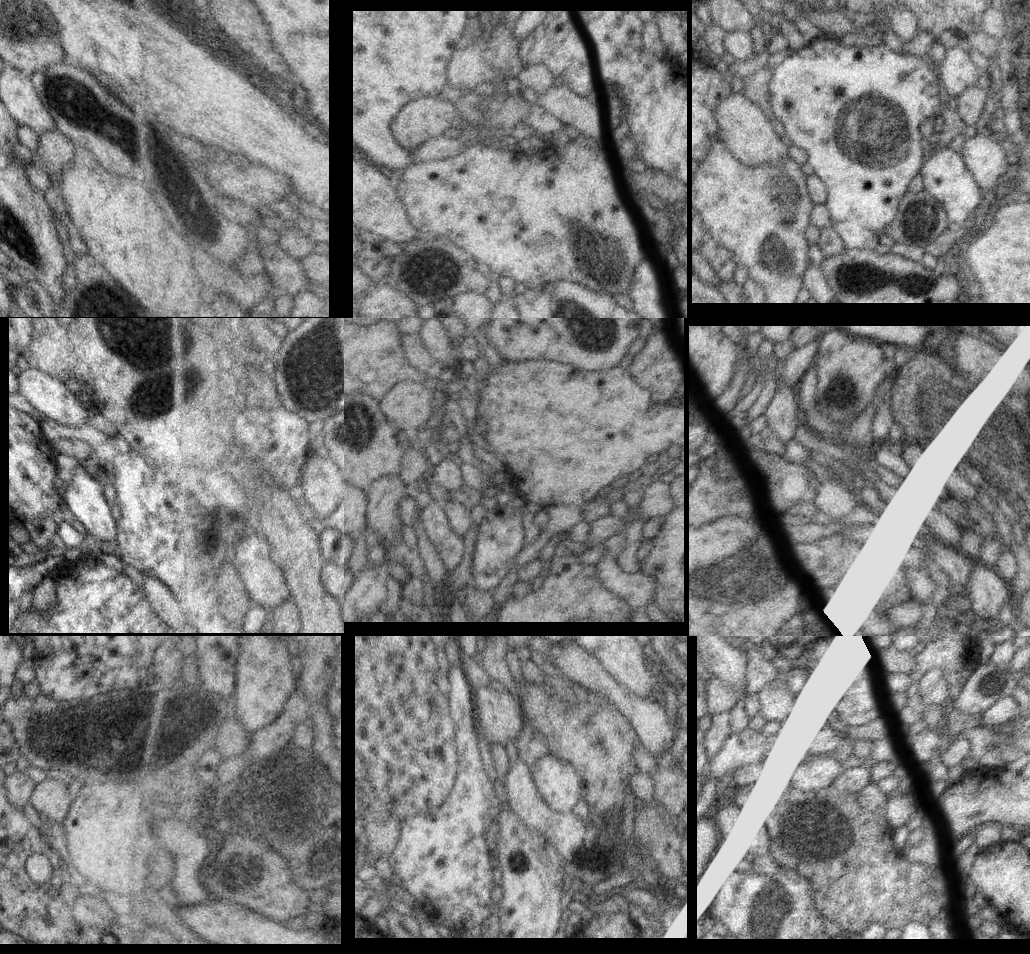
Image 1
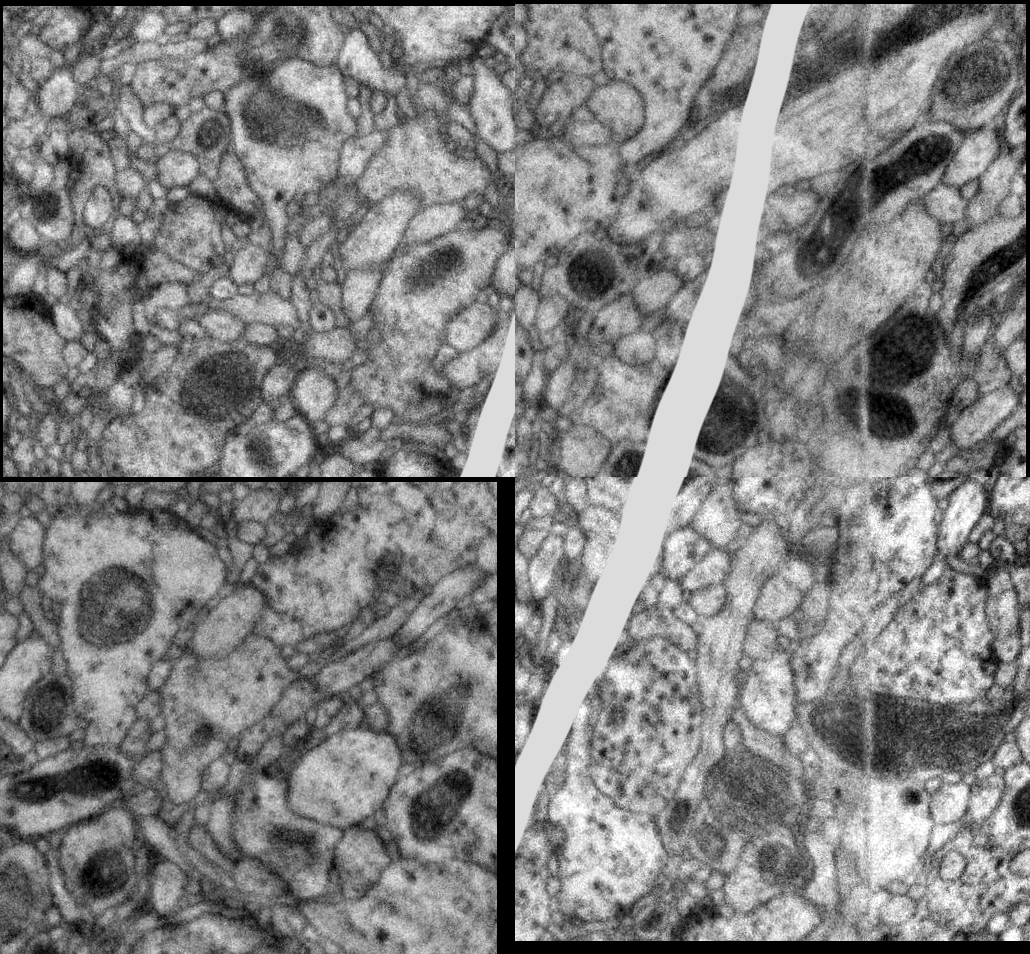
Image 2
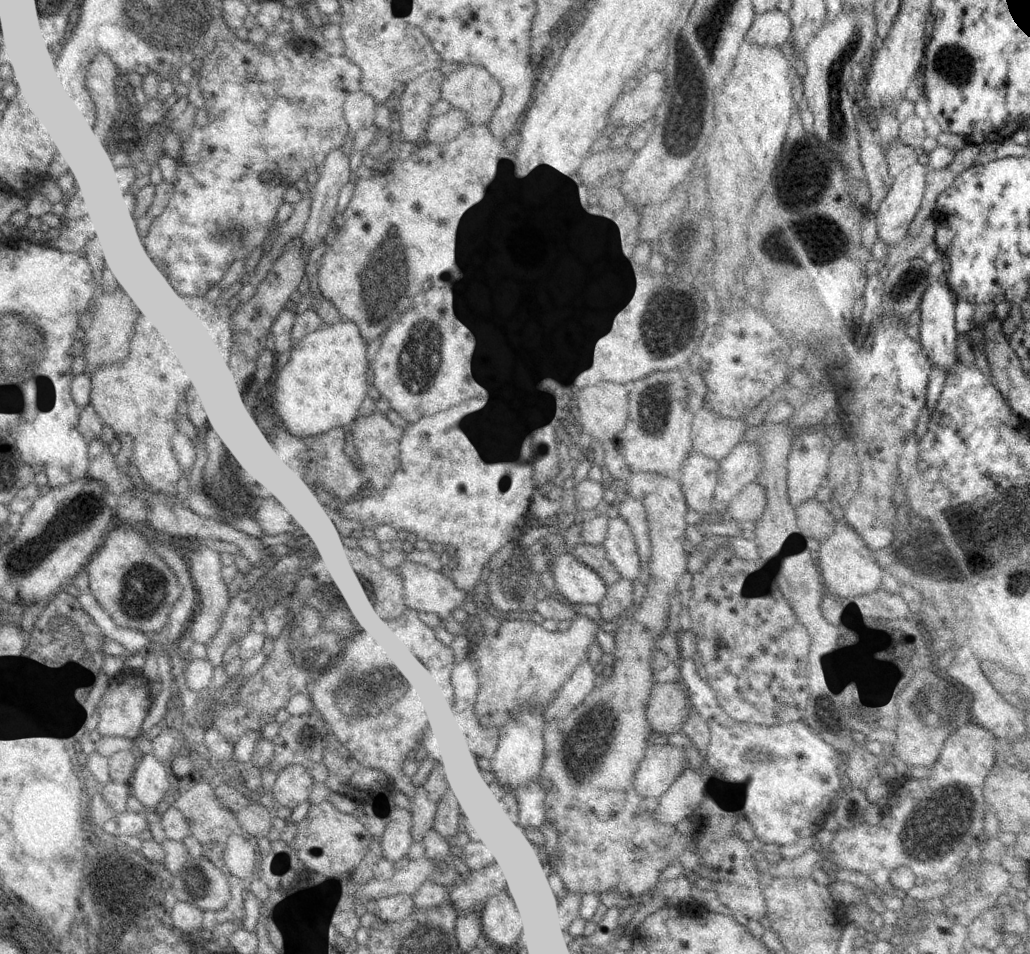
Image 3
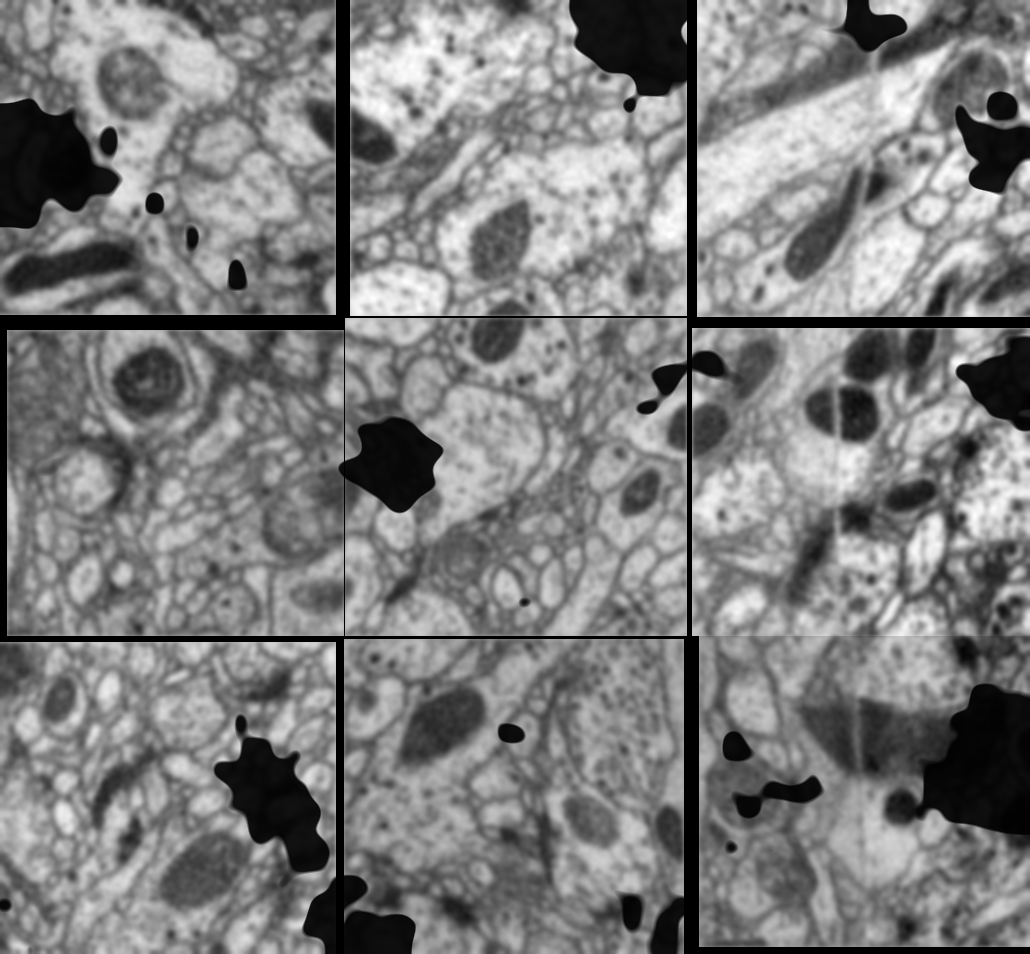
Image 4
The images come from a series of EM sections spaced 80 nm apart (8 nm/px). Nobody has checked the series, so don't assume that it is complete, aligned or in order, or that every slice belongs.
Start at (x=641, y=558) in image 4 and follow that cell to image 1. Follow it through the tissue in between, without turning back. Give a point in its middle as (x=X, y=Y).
(x=345, y=505)

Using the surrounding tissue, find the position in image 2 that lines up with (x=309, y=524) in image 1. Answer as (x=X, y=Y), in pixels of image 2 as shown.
(x=736, y=547)

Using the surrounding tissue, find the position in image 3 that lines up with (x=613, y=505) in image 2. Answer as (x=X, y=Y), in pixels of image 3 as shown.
(x=656, y=457)

